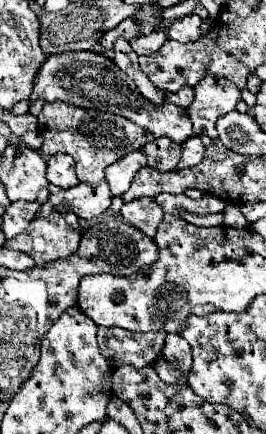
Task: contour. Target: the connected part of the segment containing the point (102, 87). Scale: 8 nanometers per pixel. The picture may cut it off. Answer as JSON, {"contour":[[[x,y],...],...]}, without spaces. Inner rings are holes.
{"contour":[[[74,51],[74,53],[50,55],[46,63],[42,63],[42,67],[38,69],[38,75],[34,79],[34,91],[28,103],[34,105],[38,99],[44,99],[46,103],[62,101],[82,109],[110,111],[134,121],[136,125],[150,131],[154,137],[164,135],[176,143],[184,143],[192,135],[192,123],[186,115],[186,109],[168,101],[160,105],[146,101],[144,95],[134,87],[134,81],[112,59],[96,51]]]}

